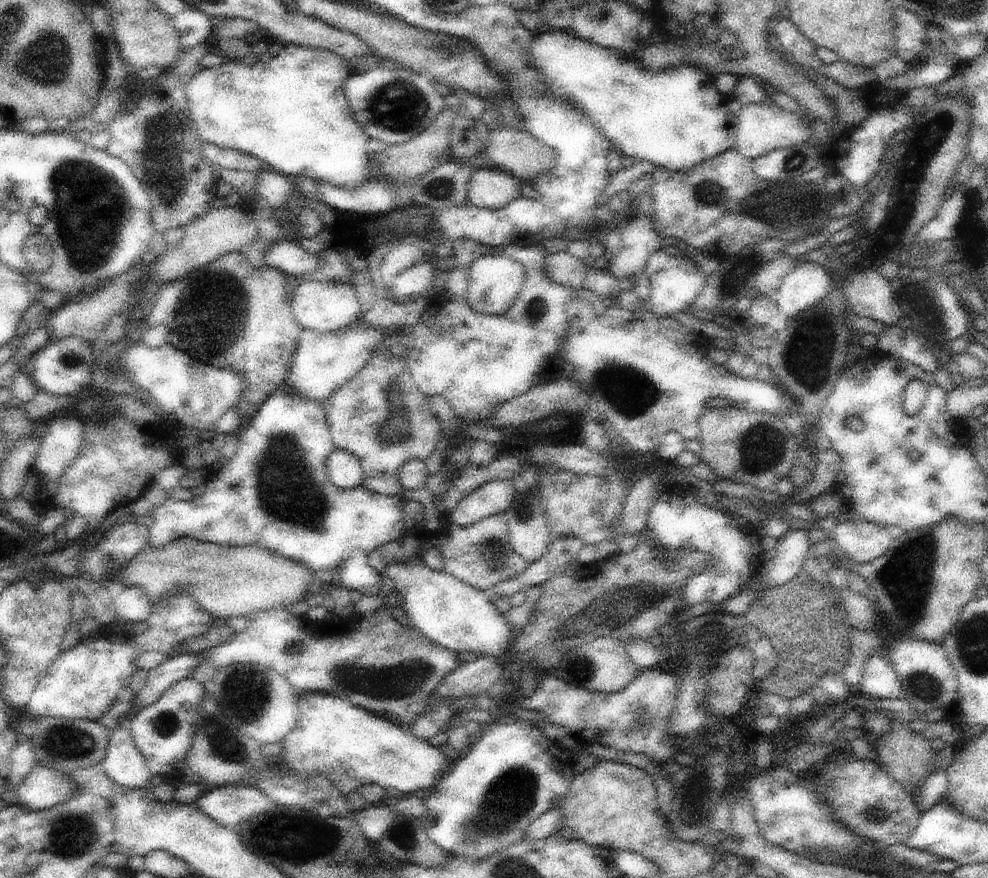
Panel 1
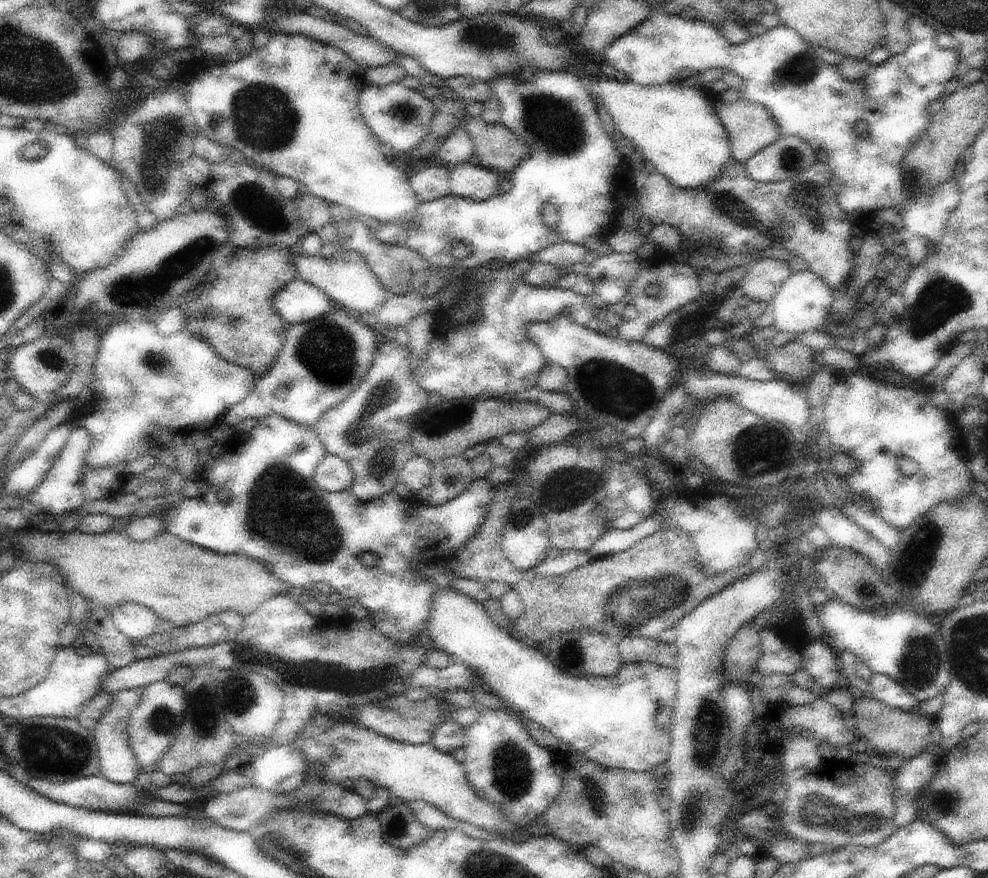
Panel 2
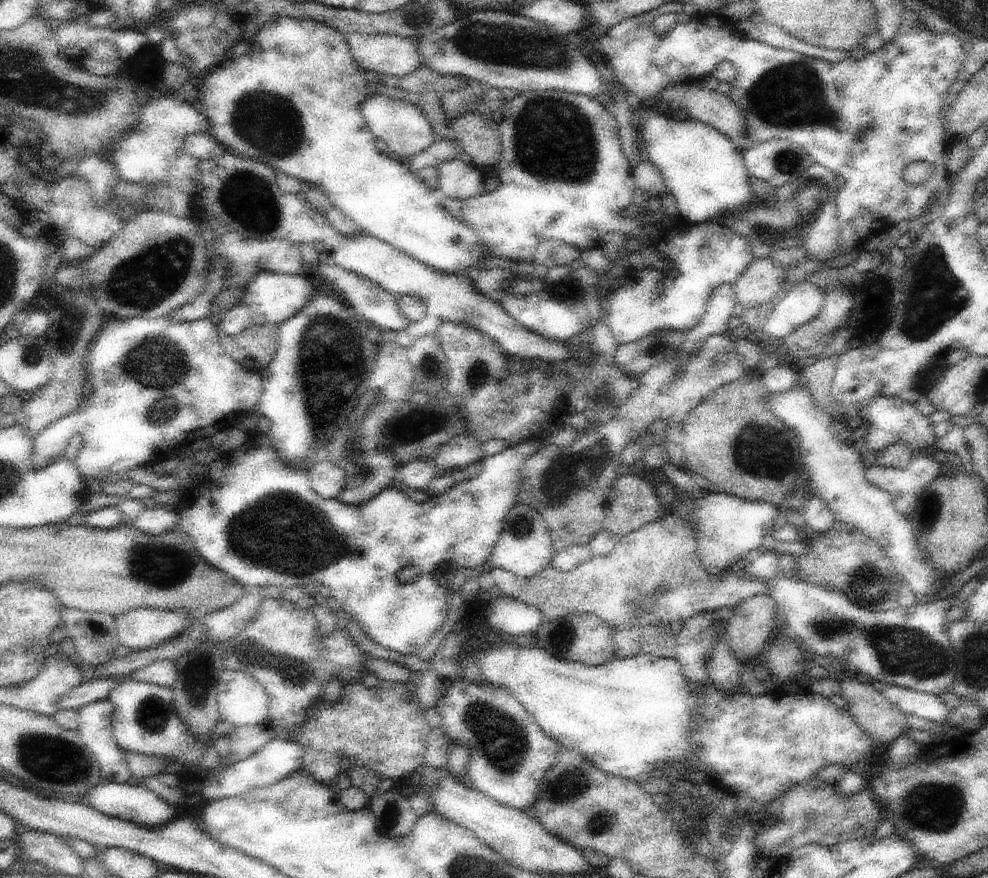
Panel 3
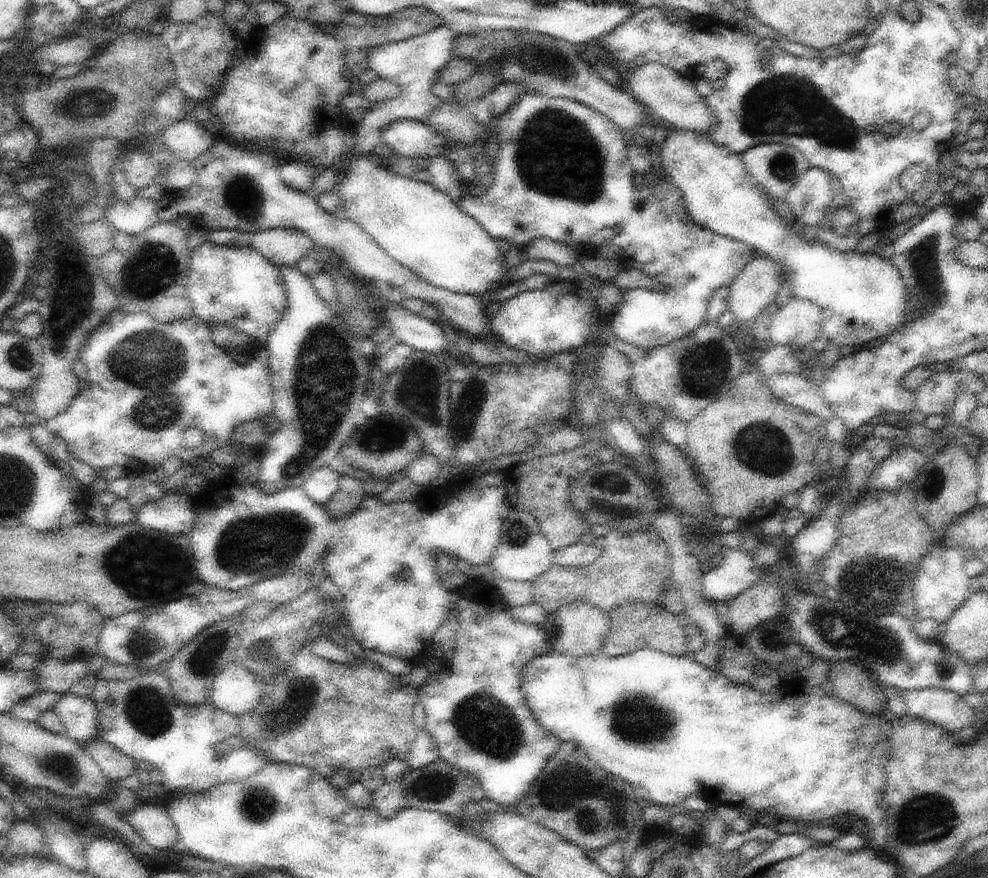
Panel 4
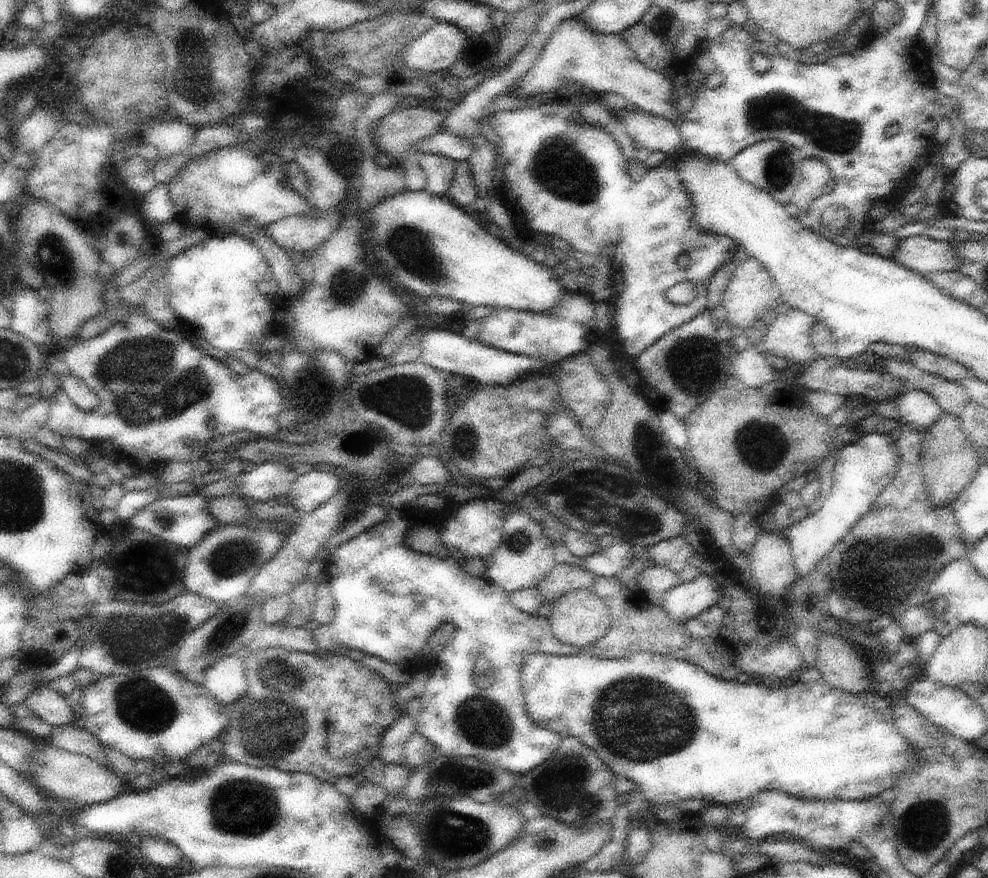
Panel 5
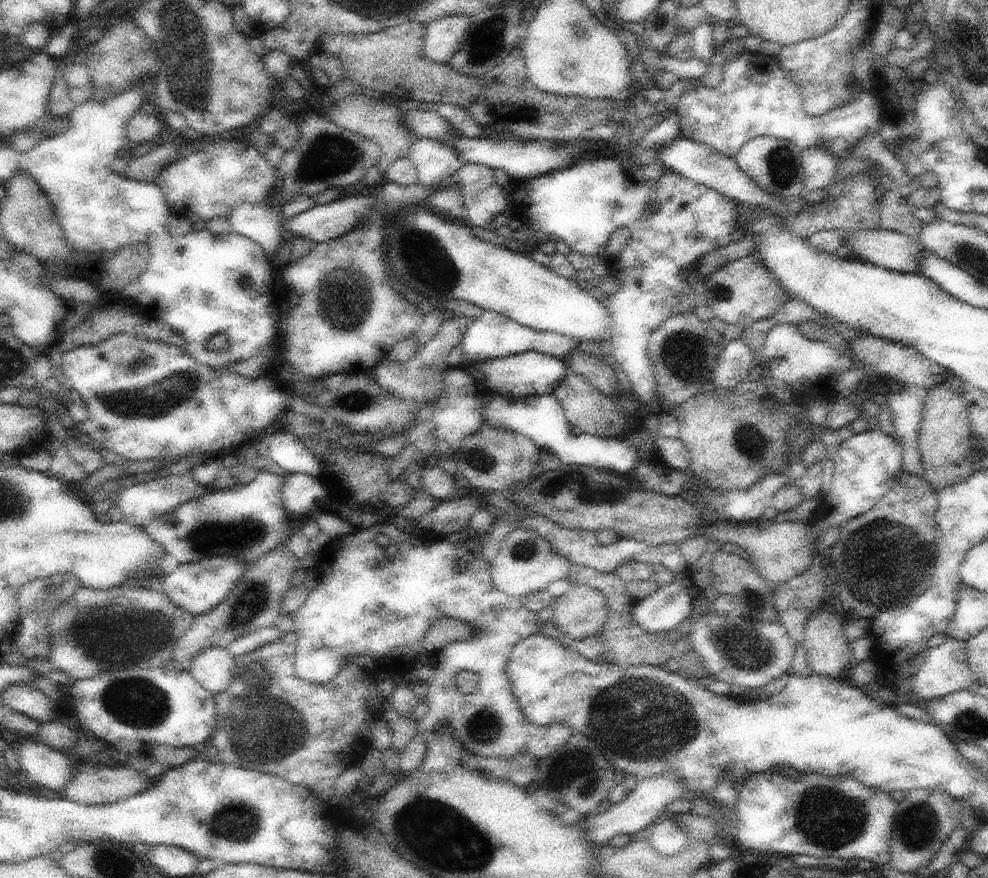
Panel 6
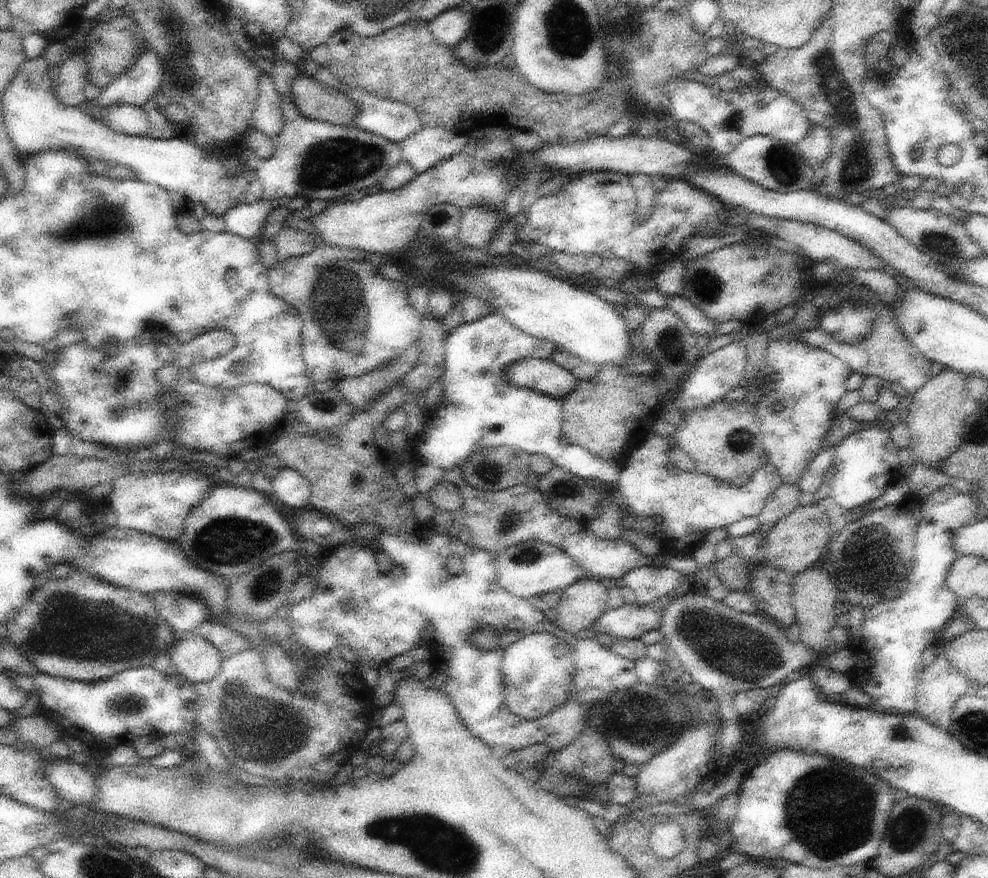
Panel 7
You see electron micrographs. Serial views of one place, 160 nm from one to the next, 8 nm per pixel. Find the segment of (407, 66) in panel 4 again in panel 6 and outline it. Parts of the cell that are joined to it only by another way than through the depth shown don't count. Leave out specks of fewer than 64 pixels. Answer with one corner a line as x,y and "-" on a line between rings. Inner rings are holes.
450,15
427,25
425,57
438,64
448,64
470,34
472,21
473,18
464,15

